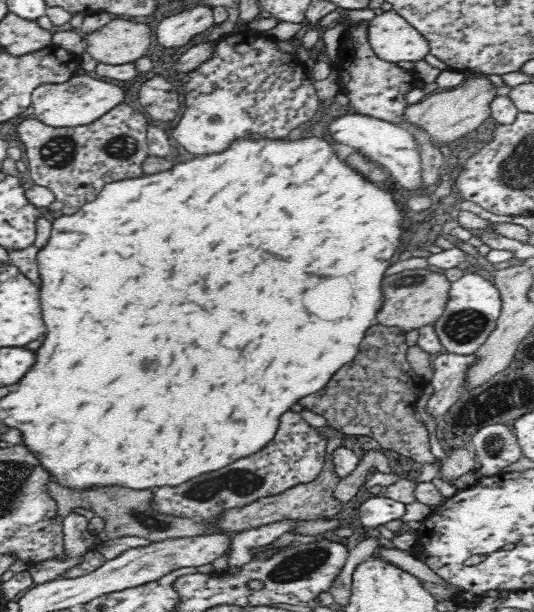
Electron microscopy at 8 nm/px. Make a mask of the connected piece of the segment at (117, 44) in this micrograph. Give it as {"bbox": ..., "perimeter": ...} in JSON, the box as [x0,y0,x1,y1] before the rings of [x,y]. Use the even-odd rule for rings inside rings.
{"bbox":[85,18,151,65],"perimeter":[[[114,18],[107,25],[85,36],[86,52],[108,65],[124,65],[141,59],[151,45],[151,25]]]}

